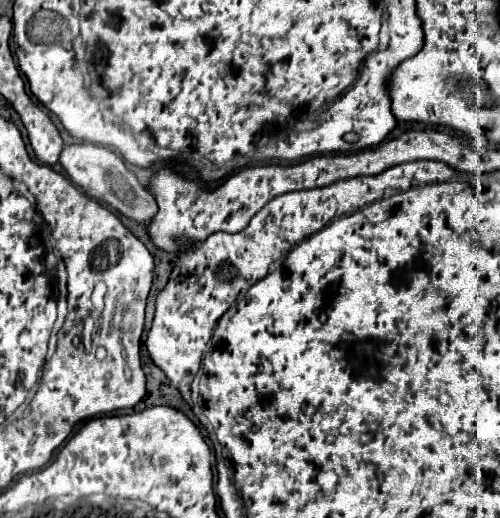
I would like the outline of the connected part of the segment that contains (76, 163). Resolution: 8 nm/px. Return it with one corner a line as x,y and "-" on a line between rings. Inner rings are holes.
94,143
64,145
64,149
60,153
60,165
66,169
72,183
82,187
92,199
96,199
100,203
108,203
110,207
114,207
116,211
120,211
122,215
126,215
138,223
146,223
154,217
154,213
158,209
154,197
138,183
136,175
126,169
124,161
114,151
94,145

